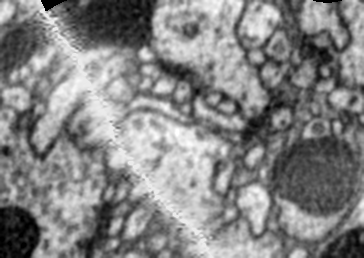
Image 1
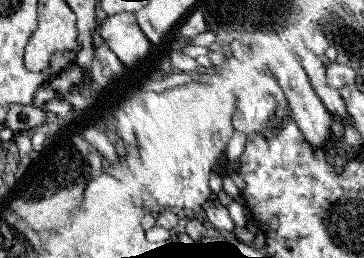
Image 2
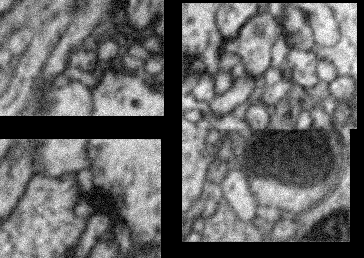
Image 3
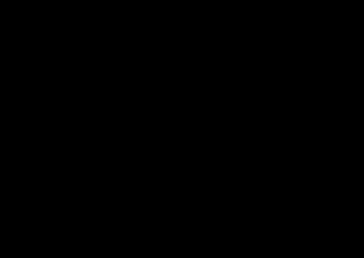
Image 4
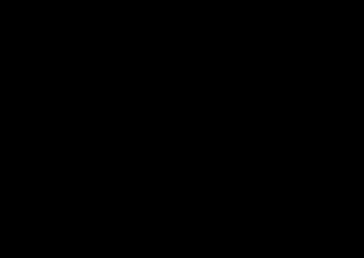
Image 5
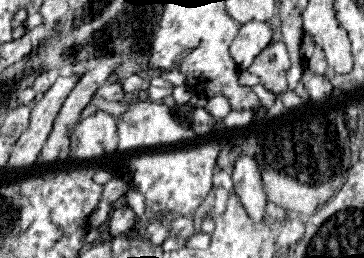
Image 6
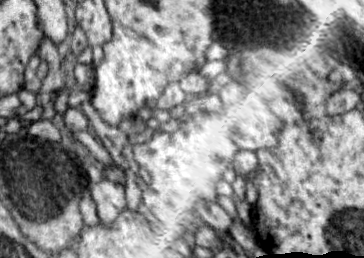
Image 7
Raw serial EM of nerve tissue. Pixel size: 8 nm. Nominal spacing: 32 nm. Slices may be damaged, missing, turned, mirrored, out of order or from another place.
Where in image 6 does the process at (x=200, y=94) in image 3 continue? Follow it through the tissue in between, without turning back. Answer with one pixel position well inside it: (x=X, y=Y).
(x=216, y=107)

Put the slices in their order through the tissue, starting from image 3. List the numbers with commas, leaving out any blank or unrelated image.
3, 6, 2, 1, 7

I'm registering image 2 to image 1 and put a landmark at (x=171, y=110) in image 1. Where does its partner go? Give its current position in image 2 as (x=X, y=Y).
(x=171, y=81)

